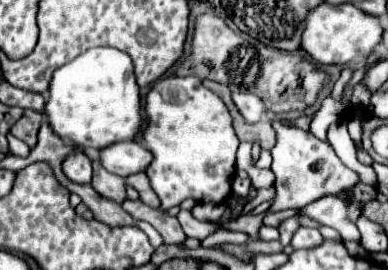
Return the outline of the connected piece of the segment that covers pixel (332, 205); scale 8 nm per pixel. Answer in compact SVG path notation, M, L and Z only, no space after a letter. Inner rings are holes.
M322 196L322 200L316 200L314 204L306 204L306 208L302 208L300 212L318 220L320 224L328 224L336 228L342 240L360 240L358 228L346 216L347 205L344 205L346 203L335 196Z

